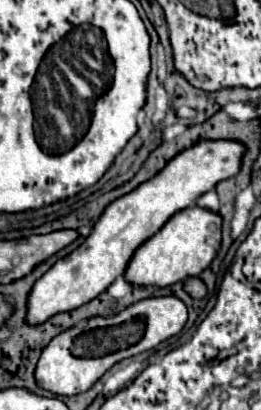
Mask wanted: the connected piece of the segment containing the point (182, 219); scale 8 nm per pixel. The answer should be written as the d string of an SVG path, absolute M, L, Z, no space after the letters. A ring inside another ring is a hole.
M194 207L178 211L166 221L166 225L156 235L152 235L134 251L124 271L124 279L132 285L168 287L188 277L200 275L212 263L220 247L220 225L222 225L220 215L208 209Z

